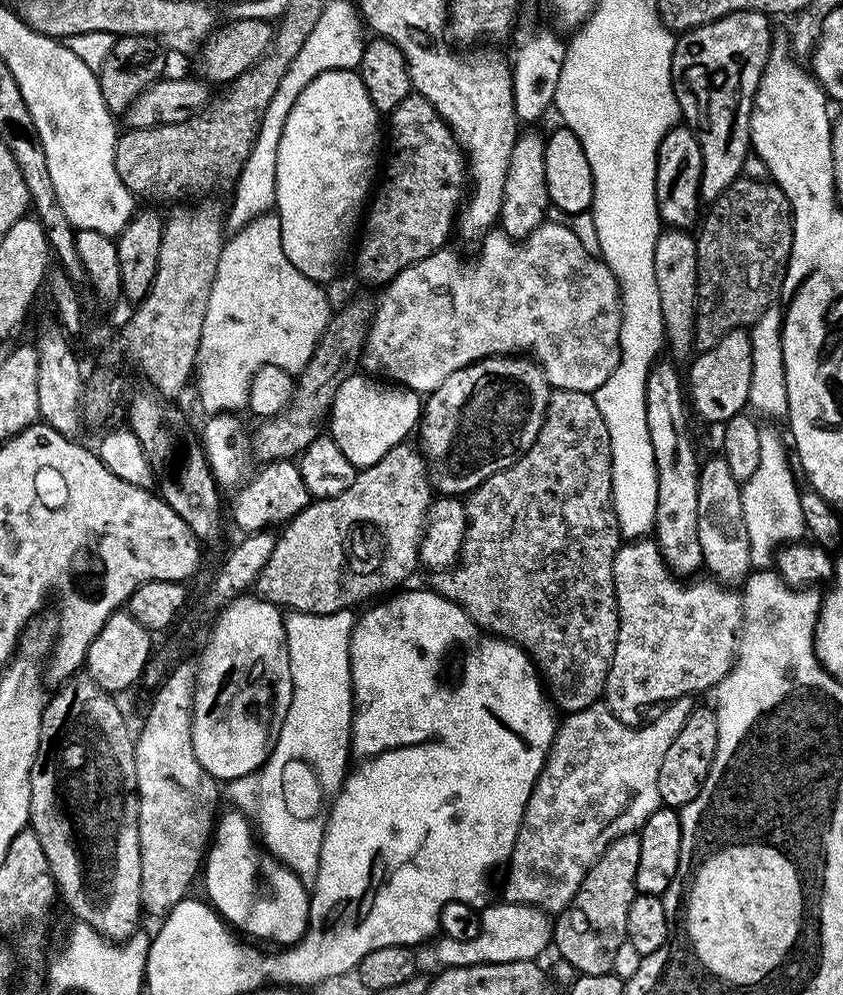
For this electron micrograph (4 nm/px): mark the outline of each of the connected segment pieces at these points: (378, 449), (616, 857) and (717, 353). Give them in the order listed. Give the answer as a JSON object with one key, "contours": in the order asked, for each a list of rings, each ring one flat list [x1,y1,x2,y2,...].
{"contours":[[[357,374,342,382,342,390,338,390,334,398,330,417,330,435,334,442,338,442,338,450,342,450,346,458,350,458,350,462,357,470,369,468,374,466,374,462,378,462,382,454,386,454,395,444,405,443,411,437,408,436,411,432,413,435,414,429,420,423,421,411,421,393,414,392,402,384,385,382,368,374]],[[635,832,622,834,606,846,602,858,582,878,572,901,555,917,552,925,552,944,560,951,559,959,569,964,573,973,606,974,613,971,616,951,625,947,626,918,630,914,630,902,638,895,636,879,638,862,642,855,642,842]],[[737,330,726,334,718,346,710,346,710,350,699,353,691,364,688,372,686,370,686,392,695,415,697,412,702,419,720,426,725,420,741,415,749,407,754,350,751,335,747,331]]]}

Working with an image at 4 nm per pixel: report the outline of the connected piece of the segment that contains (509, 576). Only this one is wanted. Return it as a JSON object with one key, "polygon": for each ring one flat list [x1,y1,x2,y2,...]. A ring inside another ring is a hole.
{"polygon":[[553,391,546,406,546,418,542,422,542,430,538,430,538,438,534,438,530,450,523,452,509,468,495,472,490,478,483,480,474,491,467,493,464,509,468,525,462,542,460,559,451,570,431,573,431,591,459,604,464,613,479,626,481,632,489,636,499,636,501,640,508,640,518,645,536,665,536,671,540,674,549,701,561,713,586,710,591,704,597,703,604,695,604,683,612,665,620,629,614,586,614,558,620,549,622,537,612,501,612,439,610,430,606,426,606,418,596,405,595,395,591,392]]}

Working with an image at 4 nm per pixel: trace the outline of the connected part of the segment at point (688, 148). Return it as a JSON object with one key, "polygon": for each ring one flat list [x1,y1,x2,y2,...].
{"polygon":[[687,126,670,129,662,138,656,155,656,205,661,225,688,230,693,227,692,223,697,223,702,212,701,182,702,150,698,146,698,138]]}

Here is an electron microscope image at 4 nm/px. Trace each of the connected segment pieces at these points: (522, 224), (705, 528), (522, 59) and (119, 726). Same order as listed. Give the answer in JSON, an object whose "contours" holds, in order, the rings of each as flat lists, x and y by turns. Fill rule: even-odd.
{"contours":[[[524,130,517,135,514,142,514,150,510,150,510,166,506,170,506,190,504,201,500,207,499,227,508,236,521,242,531,234,539,224,545,223,547,212,550,212,550,201,548,199,548,187,546,186,546,139,545,133,532,132,536,130]],[[716,454,703,461,698,486,698,542,702,542,704,568,712,571,709,573,725,586,739,585,753,571,741,487,741,481,730,474,730,466,726,466,723,455]],[[524,28,515,33,516,57,511,57,512,85,514,86,514,110,517,121,532,126,547,114,556,102,558,78,562,78,565,41,559,40,548,28]],[[86,674,71,676,65,684,55,689,56,696,49,695,44,705,42,726,40,727,40,741,34,758,34,766,30,770,30,814,28,822,38,834,38,842,42,842,42,850,46,850,46,860,50,862,52,877,56,880,56,891,59,899,76,915,79,923,98,930,108,940,123,942,141,927,142,905,140,891,142,890,142,854,140,853,140,839,138,838,138,810,140,796,136,792,136,745,133,733,128,733,128,724,124,721,124,712,115,704,113,693,102,690,98,682,94,682]]]}

